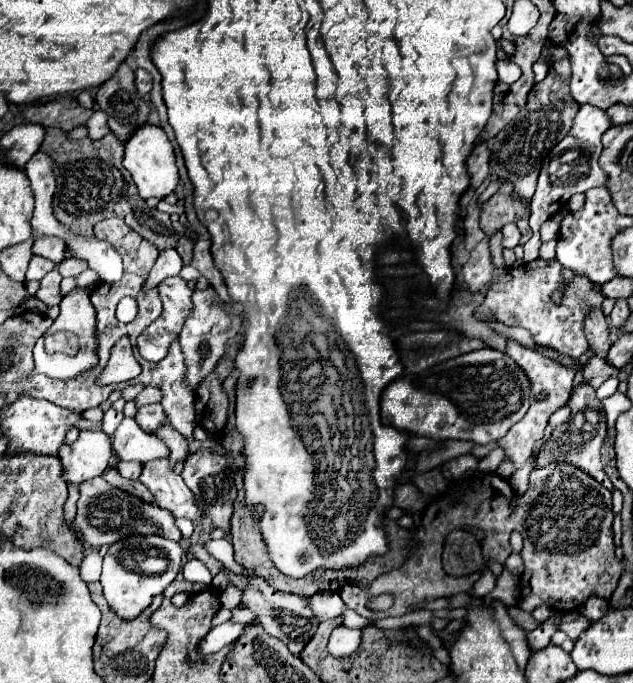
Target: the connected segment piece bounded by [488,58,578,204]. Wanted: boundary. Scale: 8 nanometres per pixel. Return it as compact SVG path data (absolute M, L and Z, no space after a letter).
M562 58L550 64L548 76L542 82L534 84L532 92L528 94L524 122L512 120L512 124L508 124L498 136L488 140L490 174L494 174L502 184L510 182L514 186L514 198L526 204L530 204L532 194L536 190L536 180L544 156L548 156L548 152L566 136L578 112L578 104L572 100L568 92L568 82L570 82L570 60Z

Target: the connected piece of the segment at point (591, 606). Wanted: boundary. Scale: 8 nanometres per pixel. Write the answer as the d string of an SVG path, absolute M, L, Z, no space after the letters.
M590 596L590 598L580 606L580 612L582 612L588 620L596 622L596 620L600 620L600 618L608 612L608 602L606 602L604 598L600 598L600 596Z

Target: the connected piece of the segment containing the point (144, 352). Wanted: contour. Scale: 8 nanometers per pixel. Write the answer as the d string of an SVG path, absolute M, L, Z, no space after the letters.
M180 276L166 278L160 284L160 298L164 312L136 338L138 352L148 362L160 362L168 354L170 344L178 340L184 322L192 314L192 288Z

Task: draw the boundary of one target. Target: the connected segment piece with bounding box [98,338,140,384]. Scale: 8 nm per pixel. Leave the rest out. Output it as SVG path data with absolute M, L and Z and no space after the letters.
M122 338L114 348L112 348L112 358L106 366L106 370L100 376L100 384L112 384L112 382L128 382L140 374L140 364L134 358L132 346L128 338Z

